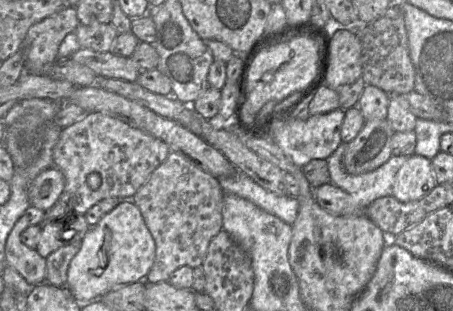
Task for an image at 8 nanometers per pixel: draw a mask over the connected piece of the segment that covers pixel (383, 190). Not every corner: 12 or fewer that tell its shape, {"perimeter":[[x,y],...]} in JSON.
{"perimeter":[[347,143],[326,159],[330,183],[366,209],[391,196],[409,156],[392,155],[377,169],[351,175],[342,159]]}

